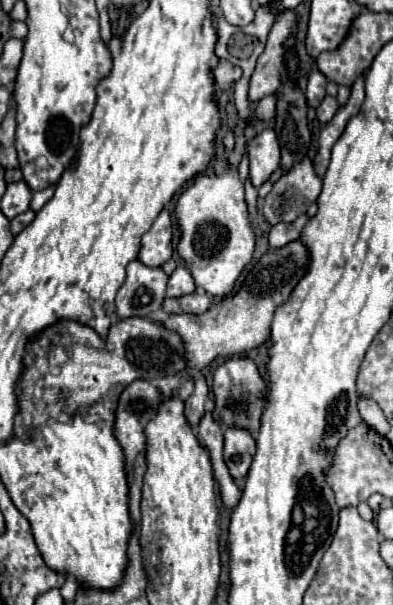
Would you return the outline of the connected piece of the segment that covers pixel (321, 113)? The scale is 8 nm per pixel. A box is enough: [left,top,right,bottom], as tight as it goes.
[316,95,338,123]

